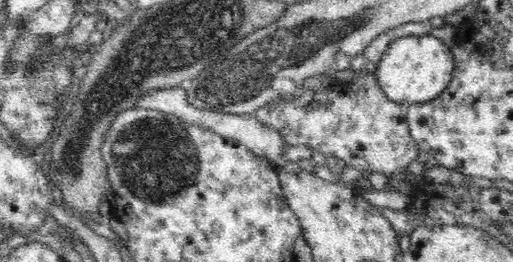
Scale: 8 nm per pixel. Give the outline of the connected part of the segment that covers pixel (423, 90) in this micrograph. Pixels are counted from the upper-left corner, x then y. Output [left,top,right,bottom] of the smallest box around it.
[375,35,454,104]

